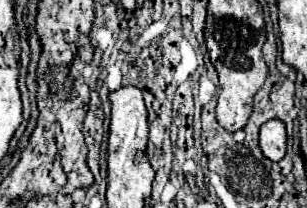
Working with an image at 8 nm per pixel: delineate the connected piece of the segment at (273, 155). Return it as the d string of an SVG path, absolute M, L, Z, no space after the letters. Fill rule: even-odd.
M271 119L261 125L259 147L261 147L263 155L271 161L281 161L285 157L287 133L285 133L285 125L279 119Z

